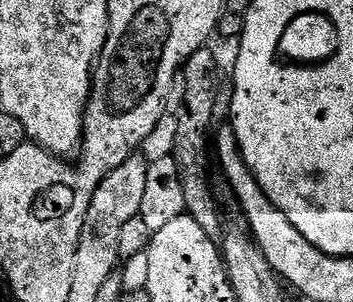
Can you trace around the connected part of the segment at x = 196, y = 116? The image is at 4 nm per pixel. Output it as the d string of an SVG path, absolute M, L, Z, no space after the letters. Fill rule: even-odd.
M208 47L198 49L187 59L180 73L182 81L182 109L176 121L170 156L176 163L180 183L184 187L187 216L196 219L208 239L221 244L224 236L218 205L212 195L208 181L208 133L214 119L218 101L216 61Z

